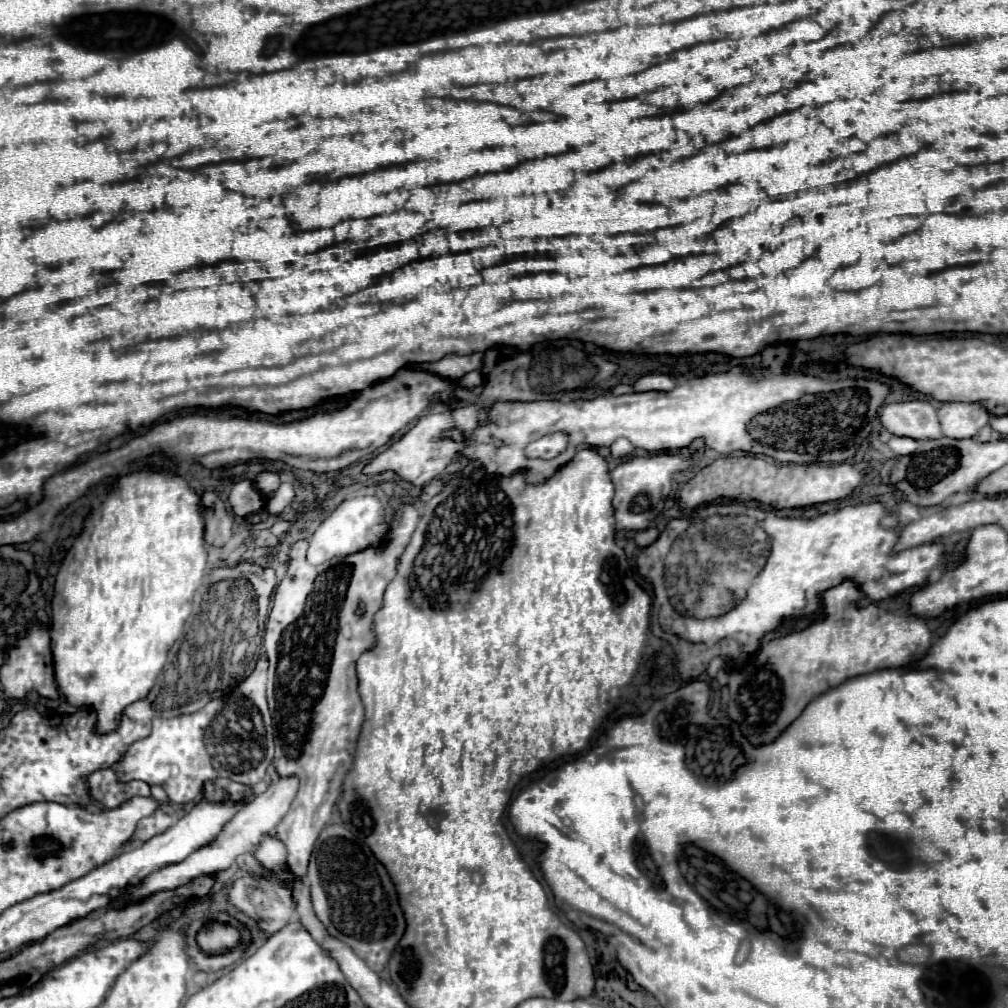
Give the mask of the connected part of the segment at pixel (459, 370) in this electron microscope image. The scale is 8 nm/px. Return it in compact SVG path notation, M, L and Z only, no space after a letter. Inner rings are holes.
M473 353L473 355L447 355L441 361L415 365L415 367L437 373L437 375L441 375L445 379L451 379L451 381L457 381L461 375L465 375L469 371L475 371L481 365L483 365L483 353Z

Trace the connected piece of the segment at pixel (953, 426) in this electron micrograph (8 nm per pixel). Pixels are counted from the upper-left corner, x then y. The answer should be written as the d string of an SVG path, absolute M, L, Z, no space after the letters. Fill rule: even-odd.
M943 403L937 415L943 435L951 439L973 439L989 423L989 413L979 403Z

